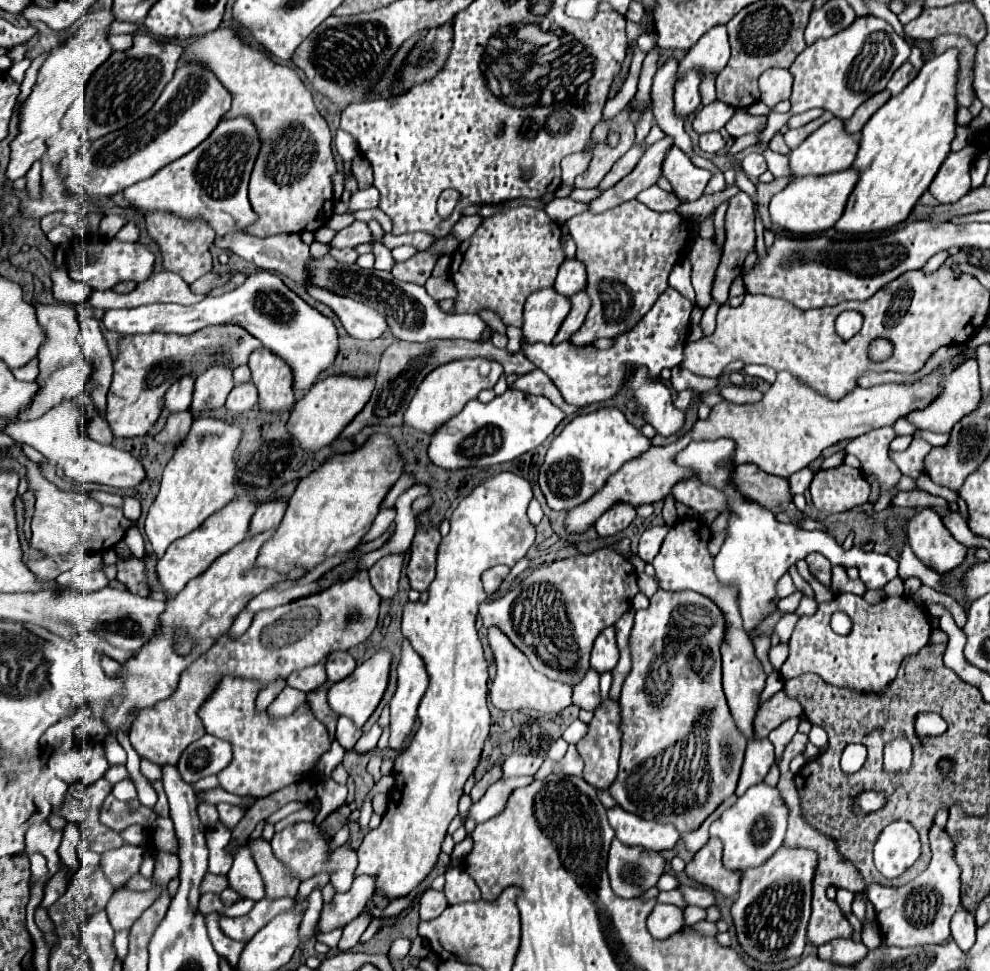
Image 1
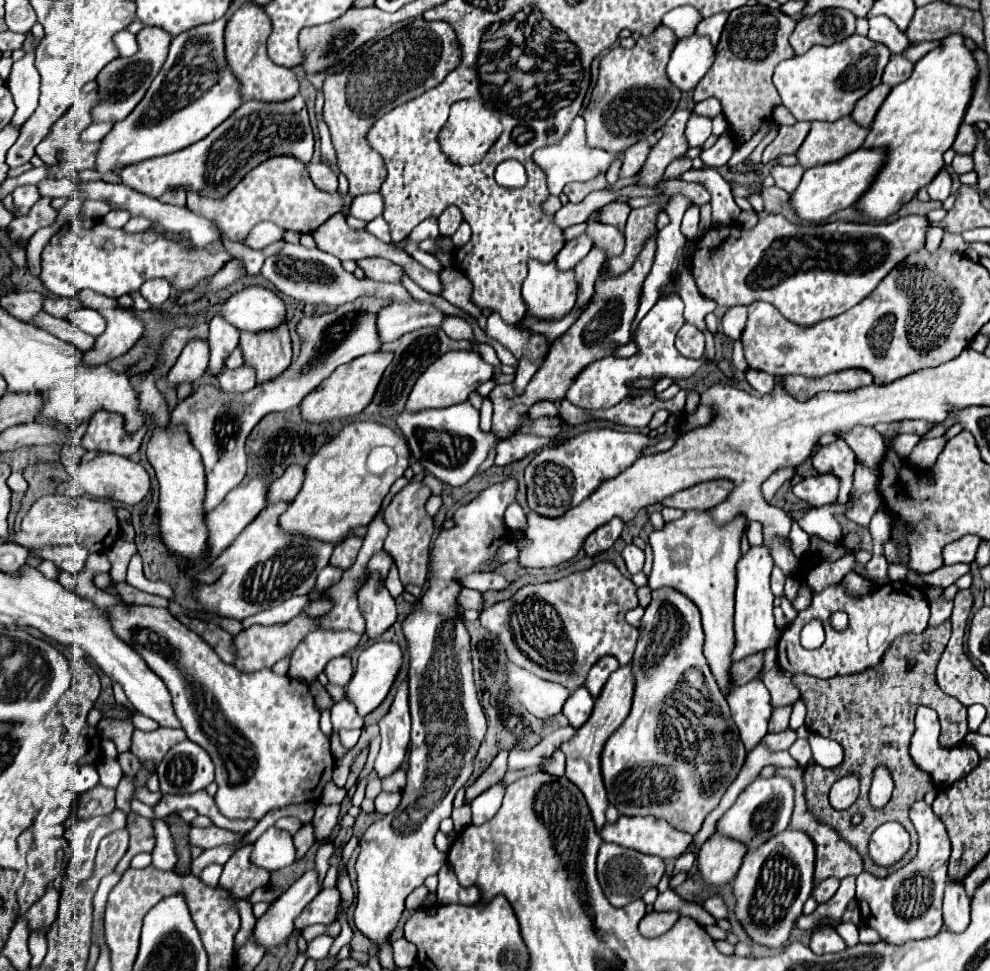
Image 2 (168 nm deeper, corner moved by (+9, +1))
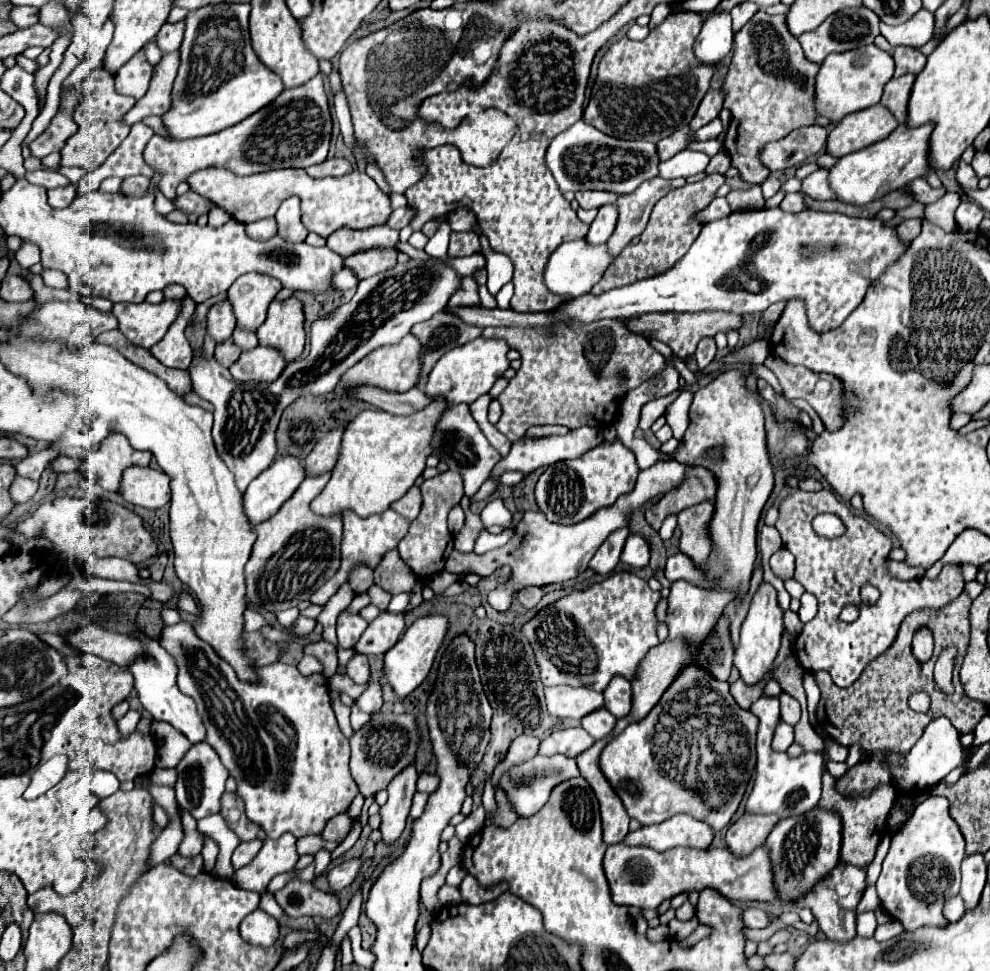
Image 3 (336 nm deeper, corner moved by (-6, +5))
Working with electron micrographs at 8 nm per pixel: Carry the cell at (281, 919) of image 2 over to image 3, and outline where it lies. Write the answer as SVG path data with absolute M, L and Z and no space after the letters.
M351 859L351 861L343 861L343 863L337 865L337 867L331 867L331 869L327 871L327 883L329 883L331 891L337 893L337 891L341 891L343 887L347 887L347 885L355 879L355 875L357 875L357 871L359 871L359 865L361 865L359 859Z

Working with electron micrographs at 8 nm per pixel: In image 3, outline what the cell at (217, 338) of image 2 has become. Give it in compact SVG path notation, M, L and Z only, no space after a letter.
M247 273L239 277L229 289L229 301L237 319L237 329L255 333L265 321L267 307L281 287L283 285L271 275Z

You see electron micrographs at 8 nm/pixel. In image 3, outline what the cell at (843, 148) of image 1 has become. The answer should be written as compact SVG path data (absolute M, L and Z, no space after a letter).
M877 103L839 121L829 133L825 149L831 157L839 159L885 139L897 129L897 125L899 123L895 121L895 117L881 103Z

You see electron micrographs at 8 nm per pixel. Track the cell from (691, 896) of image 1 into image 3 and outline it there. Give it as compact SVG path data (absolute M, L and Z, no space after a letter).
M747 907L747 909L743 909L741 919L743 919L743 923L745 923L747 927L757 927L757 929L761 929L761 927L767 927L767 925L769 925L767 915L765 915L761 909L757 909L757 907Z

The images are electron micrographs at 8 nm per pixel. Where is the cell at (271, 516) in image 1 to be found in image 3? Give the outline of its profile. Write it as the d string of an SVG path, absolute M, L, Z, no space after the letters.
M343 427L333 429L313 447L313 451L305 459L307 475L323 475L335 467L339 445L341 445L341 433L343 433Z

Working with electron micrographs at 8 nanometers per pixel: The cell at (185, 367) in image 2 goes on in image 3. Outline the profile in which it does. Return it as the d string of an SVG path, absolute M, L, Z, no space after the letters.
M229 301L213 305L207 315L207 335L219 345L231 337L233 329L235 329L235 317Z

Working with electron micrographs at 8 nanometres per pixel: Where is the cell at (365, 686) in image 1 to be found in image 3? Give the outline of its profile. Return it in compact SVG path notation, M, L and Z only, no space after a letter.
M443 615L421 617L385 653L385 657L383 657L383 673L385 673L387 683L393 687L393 693L395 693L397 699L407 697L415 687L419 687L423 683L423 679L427 677L427 673L431 671L435 653L437 653L441 641L445 637L445 631L447 631L447 617L443 617Z

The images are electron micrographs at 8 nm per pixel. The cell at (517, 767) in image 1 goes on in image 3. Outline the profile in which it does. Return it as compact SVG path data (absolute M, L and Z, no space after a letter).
M583 727L563 729L563 731L555 731L547 739L543 739L539 745L539 753L541 755L563 753L569 757L577 757L581 751L589 749L593 743L595 743L595 739Z

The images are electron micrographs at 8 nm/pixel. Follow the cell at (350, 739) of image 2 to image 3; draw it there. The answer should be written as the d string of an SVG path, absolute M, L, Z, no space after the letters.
M353 705L353 707L351 707L351 727L353 727L355 731L359 731L359 729L363 729L363 725L367 725L367 721L371 721L371 715L367 717L367 713L359 711L359 709Z

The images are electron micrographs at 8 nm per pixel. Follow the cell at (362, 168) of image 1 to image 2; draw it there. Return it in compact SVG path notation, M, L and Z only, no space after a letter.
M416 17L392 35L376 41L344 71L324 79L324 119L330 127L338 167L348 177L352 195L376 193L386 179L386 165L380 153L372 151L366 143L366 135L374 121L392 107L416 99L424 91L440 85L444 77L460 65L460 57L462 47L456 41L456 31L448 23L424 23L422 17Z

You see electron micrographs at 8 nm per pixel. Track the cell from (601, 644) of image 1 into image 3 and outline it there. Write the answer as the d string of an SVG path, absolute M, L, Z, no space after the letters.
M613 677L603 691L603 697L607 701L605 707L615 717L625 717L631 709L631 681L627 681L625 677Z

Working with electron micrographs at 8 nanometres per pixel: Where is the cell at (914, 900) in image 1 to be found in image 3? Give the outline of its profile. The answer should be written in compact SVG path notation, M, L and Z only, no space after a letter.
M929 795L917 805L913 817L895 833L891 849L883 861L877 879L877 895L883 909L905 927L915 931L923 925L947 925L943 915L945 901L959 893L959 867L965 857L965 841L959 825L949 815L949 801L939 795Z

